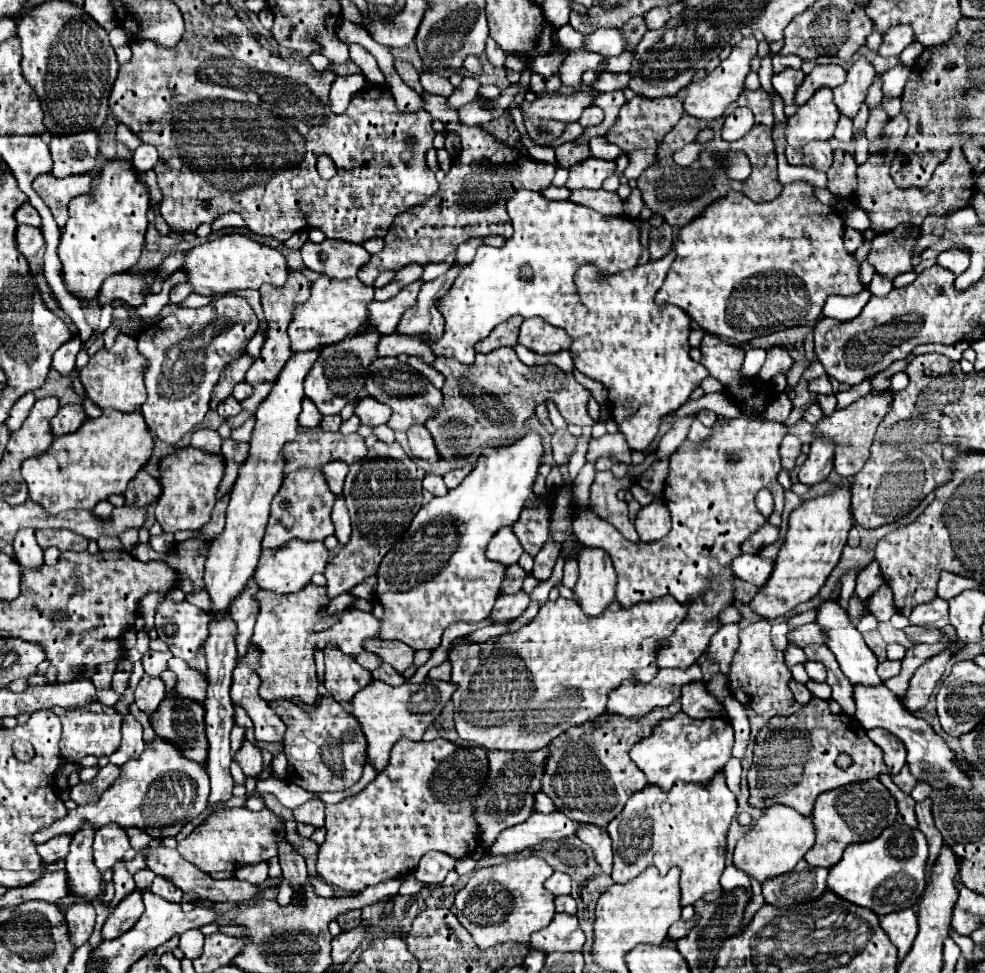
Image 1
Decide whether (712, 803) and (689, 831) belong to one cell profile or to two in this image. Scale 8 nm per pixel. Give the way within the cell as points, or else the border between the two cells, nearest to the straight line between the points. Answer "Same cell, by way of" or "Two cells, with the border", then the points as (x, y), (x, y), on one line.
Same cell, by way of (705, 819)

